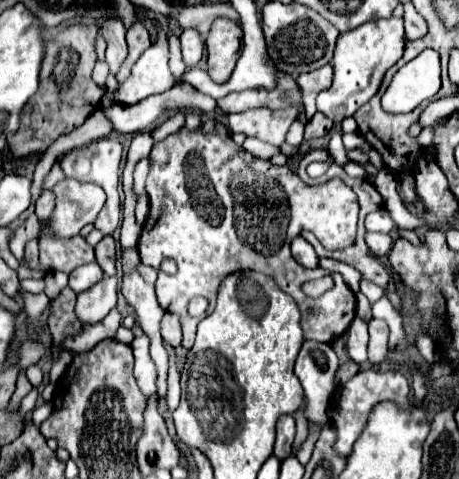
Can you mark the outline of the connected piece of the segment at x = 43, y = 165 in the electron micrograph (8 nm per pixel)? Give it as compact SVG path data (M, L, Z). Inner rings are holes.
M97 109L77 131L73 131L73 133L69 133L69 135L65 135L65 137L59 137L59 139L41 155L41 159L39 159L37 167L35 167L31 185L31 203L34 204L40 196L45 175L49 173L51 165L53 165L61 155L65 155L65 153L71 151L71 149L89 145L91 141L105 139L105 137L109 137L111 133L113 133L111 121L105 117L105 113L103 113L101 109Z

